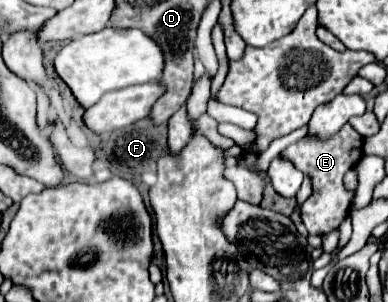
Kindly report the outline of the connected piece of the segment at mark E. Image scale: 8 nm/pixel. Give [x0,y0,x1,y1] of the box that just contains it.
[282,126,362,236]

